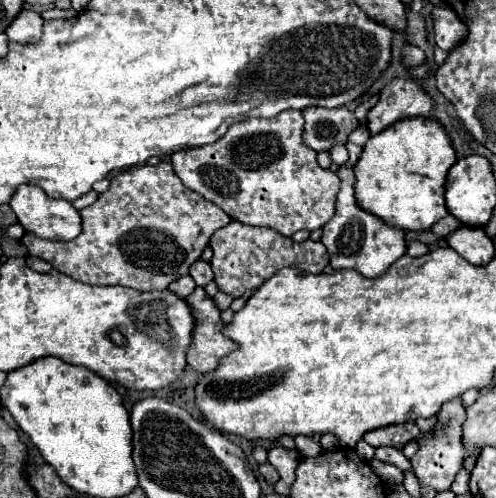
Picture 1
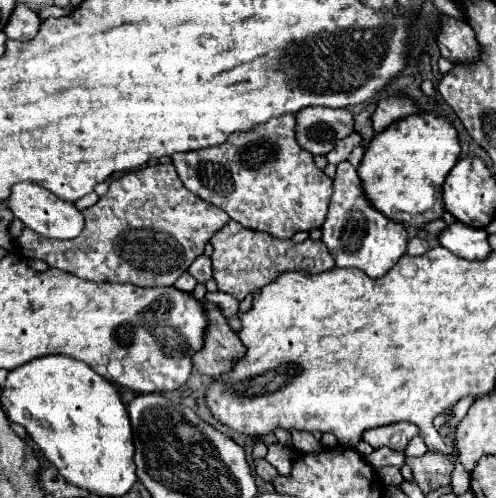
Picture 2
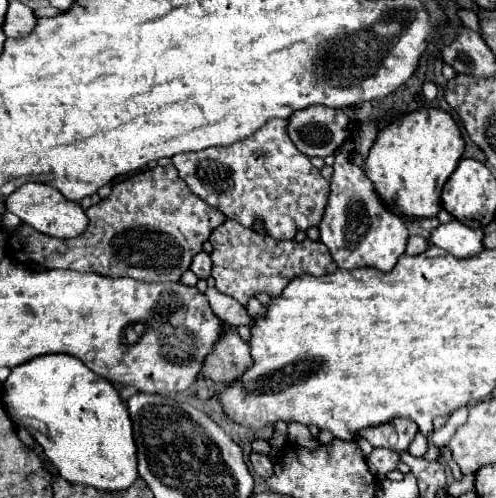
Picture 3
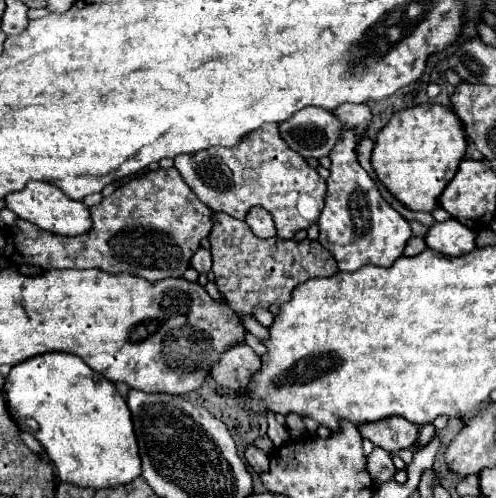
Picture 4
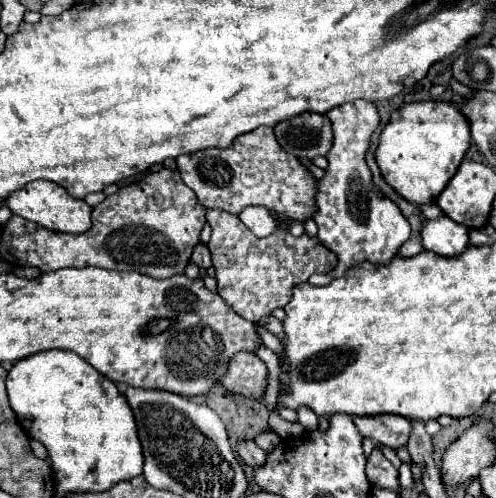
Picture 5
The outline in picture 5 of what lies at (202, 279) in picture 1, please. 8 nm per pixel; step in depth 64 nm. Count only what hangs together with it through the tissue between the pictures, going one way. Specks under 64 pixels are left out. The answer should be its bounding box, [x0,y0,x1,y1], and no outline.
[192,244,210,268]

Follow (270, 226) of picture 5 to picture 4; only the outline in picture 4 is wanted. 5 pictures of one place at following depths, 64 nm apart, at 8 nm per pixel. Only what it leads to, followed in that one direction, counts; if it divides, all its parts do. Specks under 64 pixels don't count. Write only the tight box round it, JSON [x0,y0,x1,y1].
[245,207,276,238]

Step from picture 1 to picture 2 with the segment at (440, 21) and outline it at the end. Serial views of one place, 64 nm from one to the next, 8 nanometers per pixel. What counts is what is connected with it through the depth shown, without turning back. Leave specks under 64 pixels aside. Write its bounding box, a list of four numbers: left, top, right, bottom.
[436,16,478,62]

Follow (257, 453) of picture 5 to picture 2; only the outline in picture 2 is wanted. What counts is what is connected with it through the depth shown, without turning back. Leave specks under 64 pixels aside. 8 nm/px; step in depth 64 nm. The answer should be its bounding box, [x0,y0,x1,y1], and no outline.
[256,460,278,482]

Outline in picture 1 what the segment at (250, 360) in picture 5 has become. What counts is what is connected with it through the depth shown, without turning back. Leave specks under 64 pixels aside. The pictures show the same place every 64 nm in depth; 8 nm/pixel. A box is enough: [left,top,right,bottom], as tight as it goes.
[184,288,236,374]

